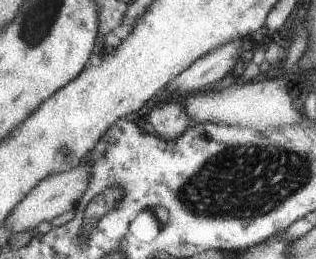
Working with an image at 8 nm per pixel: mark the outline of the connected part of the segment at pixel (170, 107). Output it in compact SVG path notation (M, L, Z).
M168 102L154 107L148 114L147 120L166 140L174 140L182 136L194 123L188 116L183 102Z

